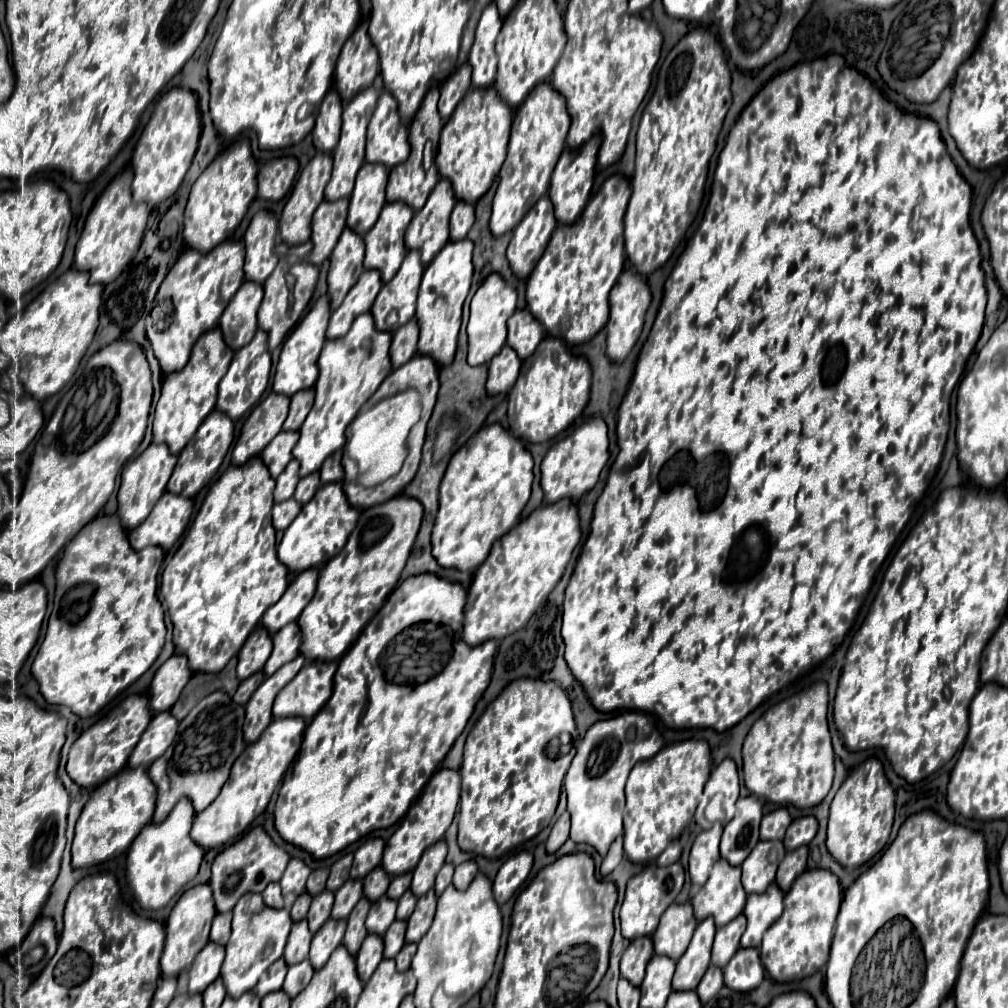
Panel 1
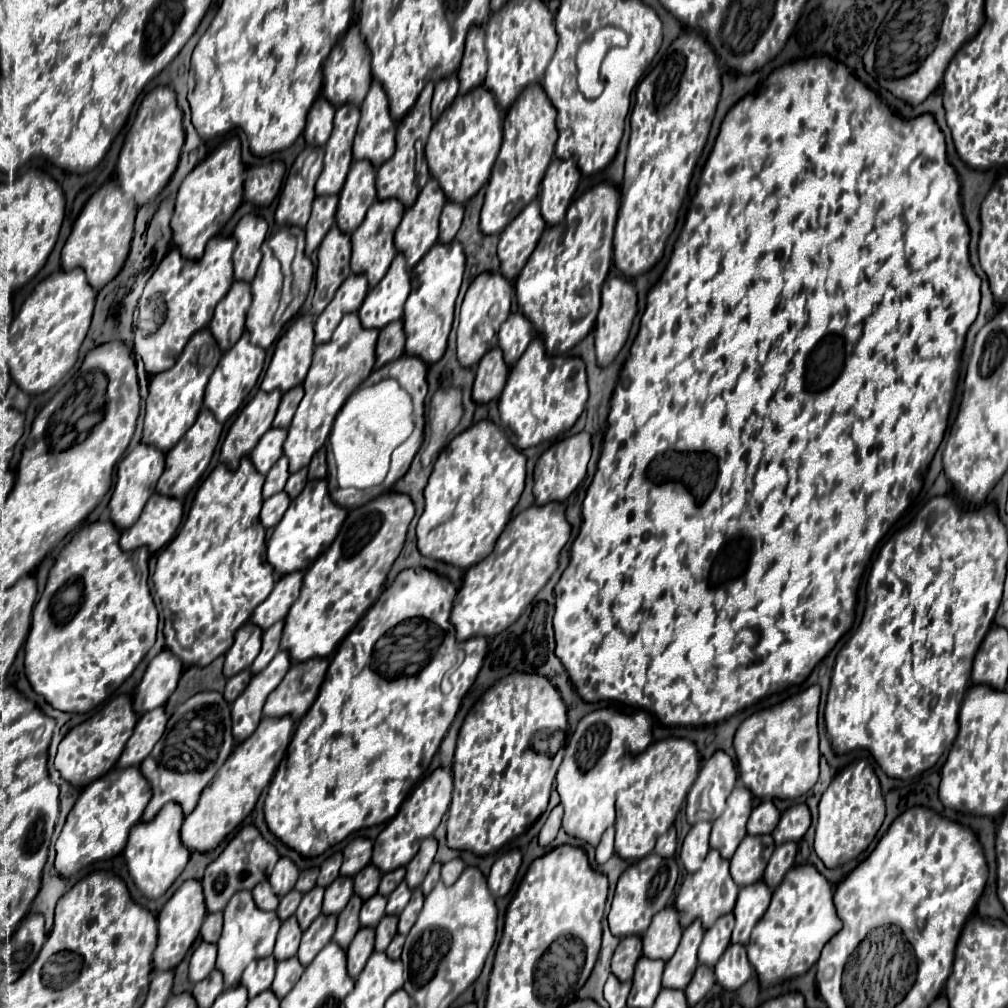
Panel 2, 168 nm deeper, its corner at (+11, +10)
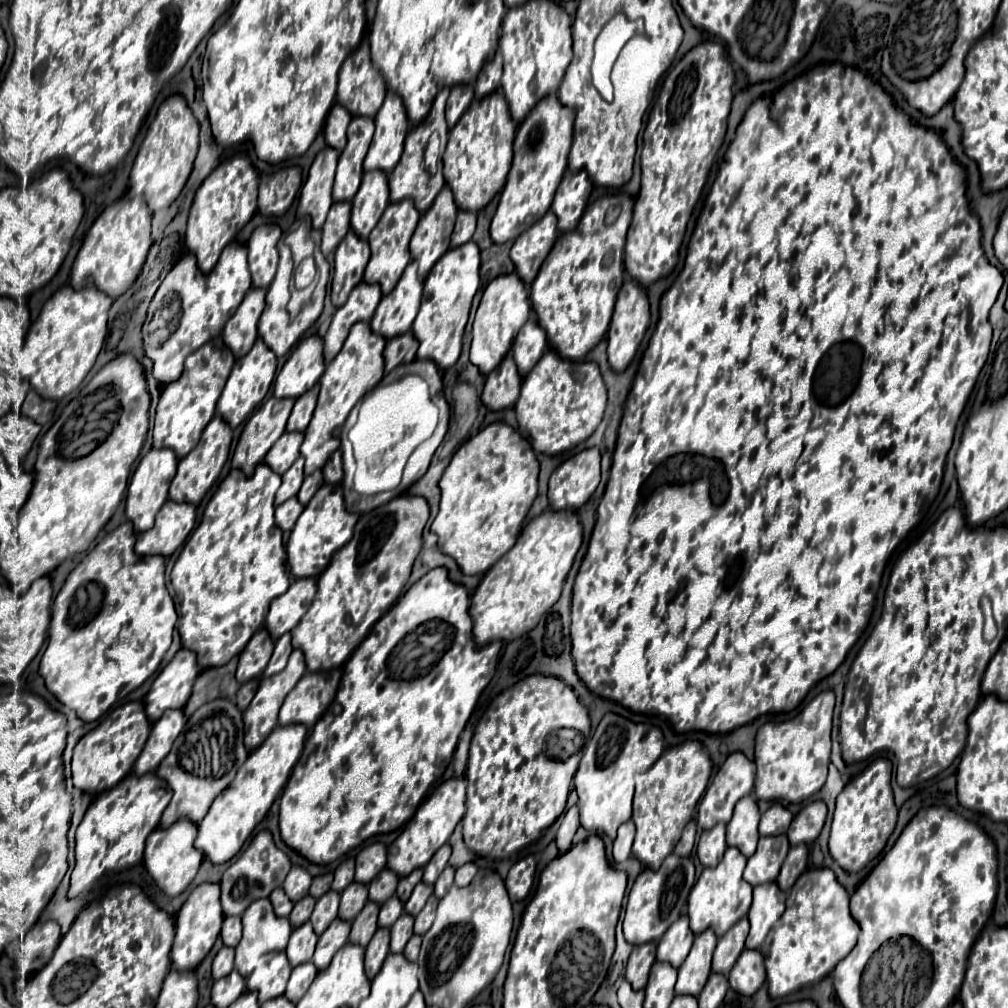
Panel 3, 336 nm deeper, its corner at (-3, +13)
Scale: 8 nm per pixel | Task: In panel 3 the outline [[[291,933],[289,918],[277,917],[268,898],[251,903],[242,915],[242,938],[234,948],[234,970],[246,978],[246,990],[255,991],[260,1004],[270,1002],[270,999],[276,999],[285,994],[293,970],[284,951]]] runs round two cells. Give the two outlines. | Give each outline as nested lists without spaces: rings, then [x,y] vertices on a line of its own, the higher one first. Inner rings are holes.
[[[264,898],[251,903],[250,907],[242,915],[242,938],[237,947],[234,948],[234,970],[238,971],[244,978],[251,975],[257,966],[259,959],[266,953],[272,951],[283,951],[286,949],[292,933],[289,918],[277,917],[274,913],[270,899]]]
[[[284,950],[266,953],[246,977],[246,990],[255,991],[260,1004],[270,1002],[285,994],[292,970]]]

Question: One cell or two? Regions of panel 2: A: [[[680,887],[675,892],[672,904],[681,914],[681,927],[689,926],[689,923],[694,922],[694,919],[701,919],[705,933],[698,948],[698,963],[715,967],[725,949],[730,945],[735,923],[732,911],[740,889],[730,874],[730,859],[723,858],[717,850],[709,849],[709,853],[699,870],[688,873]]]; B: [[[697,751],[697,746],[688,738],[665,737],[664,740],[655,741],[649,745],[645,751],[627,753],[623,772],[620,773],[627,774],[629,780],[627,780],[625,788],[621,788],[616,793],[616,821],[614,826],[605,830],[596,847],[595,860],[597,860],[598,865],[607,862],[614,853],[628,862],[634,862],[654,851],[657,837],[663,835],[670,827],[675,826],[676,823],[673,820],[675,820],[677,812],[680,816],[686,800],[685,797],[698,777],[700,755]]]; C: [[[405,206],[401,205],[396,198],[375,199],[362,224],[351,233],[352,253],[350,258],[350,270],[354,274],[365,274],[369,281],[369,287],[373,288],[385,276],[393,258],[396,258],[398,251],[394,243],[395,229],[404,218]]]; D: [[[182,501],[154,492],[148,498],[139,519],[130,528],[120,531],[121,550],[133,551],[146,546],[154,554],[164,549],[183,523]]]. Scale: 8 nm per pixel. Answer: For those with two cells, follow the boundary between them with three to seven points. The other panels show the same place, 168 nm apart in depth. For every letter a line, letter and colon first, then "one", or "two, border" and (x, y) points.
A: two, border (731, 913), (724, 913), (705, 929)
B: two, border (614, 826), (613, 848), (615, 852)
C: one
D: one

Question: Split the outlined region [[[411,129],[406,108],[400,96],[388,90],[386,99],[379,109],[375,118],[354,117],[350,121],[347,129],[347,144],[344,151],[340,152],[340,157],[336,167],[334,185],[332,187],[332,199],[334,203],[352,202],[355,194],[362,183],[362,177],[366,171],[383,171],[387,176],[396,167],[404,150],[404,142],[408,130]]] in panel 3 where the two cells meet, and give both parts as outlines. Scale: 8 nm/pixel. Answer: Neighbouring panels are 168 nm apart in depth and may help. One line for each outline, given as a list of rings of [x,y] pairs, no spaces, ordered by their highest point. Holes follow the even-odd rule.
[[[388,90],[386,99],[374,118],[375,132],[363,163],[363,170],[383,171],[387,176],[396,167],[411,129],[400,96]]]
[[[354,117],[347,129],[347,144],[336,167],[332,199],[334,203],[352,202],[362,183],[363,163],[375,132],[374,118]]]

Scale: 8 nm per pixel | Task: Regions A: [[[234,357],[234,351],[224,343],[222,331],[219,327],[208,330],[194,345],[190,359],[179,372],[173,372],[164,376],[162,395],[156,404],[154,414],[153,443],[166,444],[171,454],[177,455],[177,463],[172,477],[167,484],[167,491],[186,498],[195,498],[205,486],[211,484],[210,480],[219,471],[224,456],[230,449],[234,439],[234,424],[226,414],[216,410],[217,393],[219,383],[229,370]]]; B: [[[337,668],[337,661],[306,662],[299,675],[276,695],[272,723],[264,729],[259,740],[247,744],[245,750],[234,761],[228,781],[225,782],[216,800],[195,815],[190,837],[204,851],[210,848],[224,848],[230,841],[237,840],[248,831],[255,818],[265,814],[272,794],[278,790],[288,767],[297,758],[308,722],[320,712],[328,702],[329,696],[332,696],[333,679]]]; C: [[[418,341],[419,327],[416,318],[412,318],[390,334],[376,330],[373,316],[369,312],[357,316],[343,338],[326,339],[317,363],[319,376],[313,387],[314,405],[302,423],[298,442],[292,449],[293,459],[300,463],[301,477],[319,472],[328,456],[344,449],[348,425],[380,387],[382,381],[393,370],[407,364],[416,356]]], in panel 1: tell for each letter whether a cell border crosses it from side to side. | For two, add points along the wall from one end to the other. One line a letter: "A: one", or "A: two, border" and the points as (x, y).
A: two, border (214, 409), (200, 423), (195, 434), (178, 455)
B: two, border (273, 717), (299, 716), (307, 722)
C: two, border (392, 334), (388, 354), (390, 365), (393, 369)

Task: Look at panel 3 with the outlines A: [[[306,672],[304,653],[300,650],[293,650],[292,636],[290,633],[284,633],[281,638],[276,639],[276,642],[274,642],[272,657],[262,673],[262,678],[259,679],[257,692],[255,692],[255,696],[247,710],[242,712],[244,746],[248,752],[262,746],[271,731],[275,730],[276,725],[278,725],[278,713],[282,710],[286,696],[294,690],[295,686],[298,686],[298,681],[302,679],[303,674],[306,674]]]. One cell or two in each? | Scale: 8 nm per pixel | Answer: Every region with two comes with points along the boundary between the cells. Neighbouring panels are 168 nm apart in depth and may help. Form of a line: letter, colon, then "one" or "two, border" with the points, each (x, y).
A: two, border (294, 650), (288, 656), (286, 664), (281, 670), (271, 676), (262, 676)

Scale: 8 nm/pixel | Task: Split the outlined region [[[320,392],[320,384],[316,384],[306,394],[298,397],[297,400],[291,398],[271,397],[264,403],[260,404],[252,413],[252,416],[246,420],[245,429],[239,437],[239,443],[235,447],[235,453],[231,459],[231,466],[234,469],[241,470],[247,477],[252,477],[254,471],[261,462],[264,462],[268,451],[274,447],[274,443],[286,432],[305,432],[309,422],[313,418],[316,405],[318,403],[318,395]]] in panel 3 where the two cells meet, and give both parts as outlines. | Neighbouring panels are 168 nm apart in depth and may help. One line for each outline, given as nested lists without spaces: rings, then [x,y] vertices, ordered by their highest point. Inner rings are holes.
[[[316,384],[310,391],[306,391],[306,394],[295,400],[286,426],[286,432],[305,432],[307,430],[318,403],[319,392],[320,384]]]
[[[273,396],[254,410],[252,416],[244,422],[245,429],[243,429],[243,433],[239,437],[239,443],[235,447],[235,453],[233,453],[231,459],[231,466],[234,469],[239,469],[247,477],[252,477],[256,467],[261,462],[264,462],[268,451],[270,451],[271,447],[274,447],[274,443],[278,442],[278,439],[286,434],[286,426],[294,404],[295,400],[291,398],[276,398]]]

